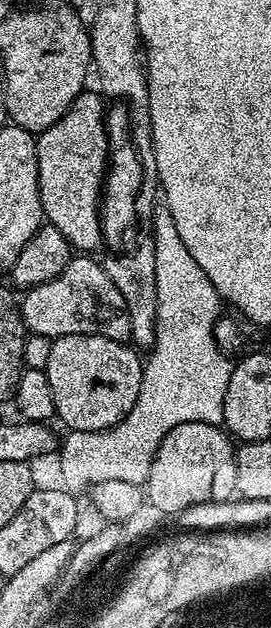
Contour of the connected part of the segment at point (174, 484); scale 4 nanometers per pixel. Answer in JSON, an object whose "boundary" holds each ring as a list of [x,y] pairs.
{"boundary":[[[181,422],[181,426],[173,426],[165,438],[161,438],[161,446],[157,446],[157,454],[151,463],[151,469],[145,481],[145,500],[152,509],[164,517],[178,517],[180,512],[188,510],[199,503],[225,503],[236,495],[237,462],[235,461],[236,445],[232,437],[220,425],[205,422]]]}

